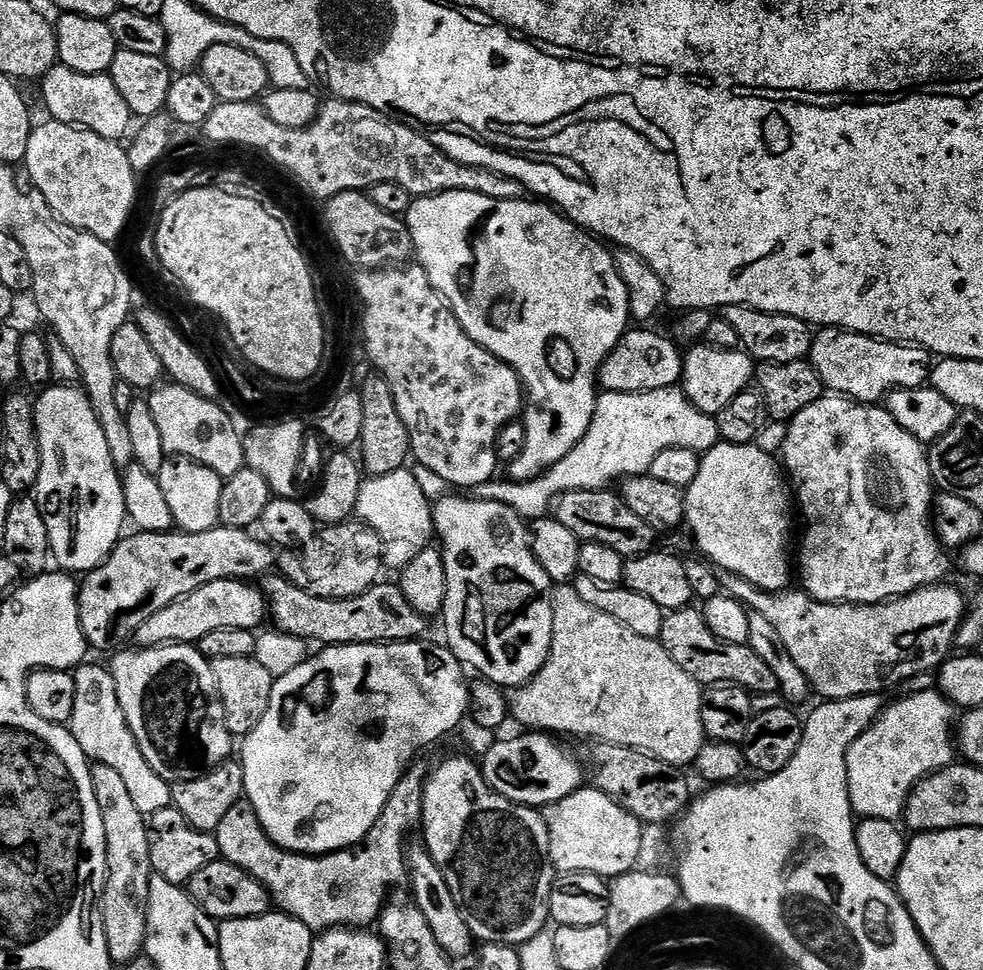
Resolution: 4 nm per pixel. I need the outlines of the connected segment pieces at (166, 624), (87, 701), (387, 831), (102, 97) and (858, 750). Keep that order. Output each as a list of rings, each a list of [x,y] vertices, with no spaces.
[[[219,580],[206,586],[198,586],[198,590],[170,602],[170,606],[162,606],[158,614],[150,614],[150,618],[146,618],[142,626],[138,626],[135,643],[141,648],[155,648],[157,644],[195,645],[202,638],[206,638],[210,630],[259,629],[259,624],[266,620],[266,601],[263,591],[252,584],[255,583]]]
[[[85,662],[75,669],[74,675],[76,677],[76,693],[74,694],[74,714],[70,721],[70,731],[72,737],[78,742],[78,746],[82,746],[89,761],[102,766],[110,766],[122,777],[128,792],[143,816],[147,818],[158,814],[158,810],[171,808],[172,785],[154,771],[154,766],[150,766],[150,762],[146,762],[146,754],[142,754],[130,726],[126,722],[126,714],[122,714],[122,702],[118,702],[118,690],[114,686],[111,671],[105,665],[103,668],[100,664]]]
[[[420,762],[413,763],[403,778],[394,786],[382,814],[378,814],[378,822],[370,826],[366,838],[362,838],[352,848],[343,848],[341,852],[328,852],[325,856],[303,856],[301,852],[288,852],[278,846],[266,834],[266,830],[258,822],[258,814],[247,798],[242,798],[218,822],[214,833],[218,842],[220,859],[246,870],[268,892],[268,899],[279,911],[287,916],[298,918],[309,927],[313,934],[328,932],[332,928],[367,929],[380,919],[393,895],[392,888],[405,883],[408,867],[404,861],[406,841],[412,831],[417,831],[424,818],[424,782],[428,778],[429,769],[423,768]]]
[[[57,63],[44,75],[40,86],[44,104],[48,107],[47,115],[63,124],[73,124],[76,128],[85,128],[107,140],[119,141],[120,136],[126,135],[128,127],[134,123],[130,106],[126,106],[122,94],[118,94],[118,86],[114,86],[111,76],[107,74],[78,74],[65,64]]]
[[[939,690],[904,694],[901,700],[893,704],[891,701],[846,754],[853,813],[865,820],[899,821],[916,783],[950,767],[957,759],[958,748],[954,743],[957,720],[957,709]]]

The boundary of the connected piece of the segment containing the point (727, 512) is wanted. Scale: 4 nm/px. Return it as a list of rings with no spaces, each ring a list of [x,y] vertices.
[[[753,442],[750,444],[726,444],[719,443],[708,449],[700,458],[700,466],[698,468],[698,478],[694,478],[694,482],[686,489],[684,497],[684,515],[686,517],[687,527],[692,527],[692,532],[696,535],[696,544],[701,548],[703,555],[717,569],[733,572],[742,578],[746,578],[754,586],[758,586],[767,592],[782,592],[789,587],[788,579],[793,579],[794,564],[788,561],[788,543],[792,540],[792,512],[794,516],[794,492],[790,487],[789,481],[786,479],[785,473],[782,471],[781,465],[778,463],[777,457],[770,453],[766,453]]]

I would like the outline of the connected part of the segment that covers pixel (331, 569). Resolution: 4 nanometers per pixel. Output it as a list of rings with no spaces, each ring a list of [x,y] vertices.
[[[365,527],[364,552],[312,552],[309,556],[300,556],[299,551],[284,550],[278,556],[279,575],[287,578],[291,584],[322,598],[354,598],[381,579],[384,551],[382,542],[374,530]]]

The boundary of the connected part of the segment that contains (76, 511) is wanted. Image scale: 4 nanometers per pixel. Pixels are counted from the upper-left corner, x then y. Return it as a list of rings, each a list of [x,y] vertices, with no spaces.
[[[48,386],[35,397],[34,403],[38,446],[42,454],[42,470],[38,474],[34,495],[42,510],[42,518],[46,518],[48,541],[52,547],[50,556],[69,574],[87,574],[106,562],[116,543],[122,539],[128,515],[124,501],[124,481],[114,466],[114,458],[110,458],[106,434],[102,434],[102,426],[98,426],[94,406],[90,406],[83,387]]]

